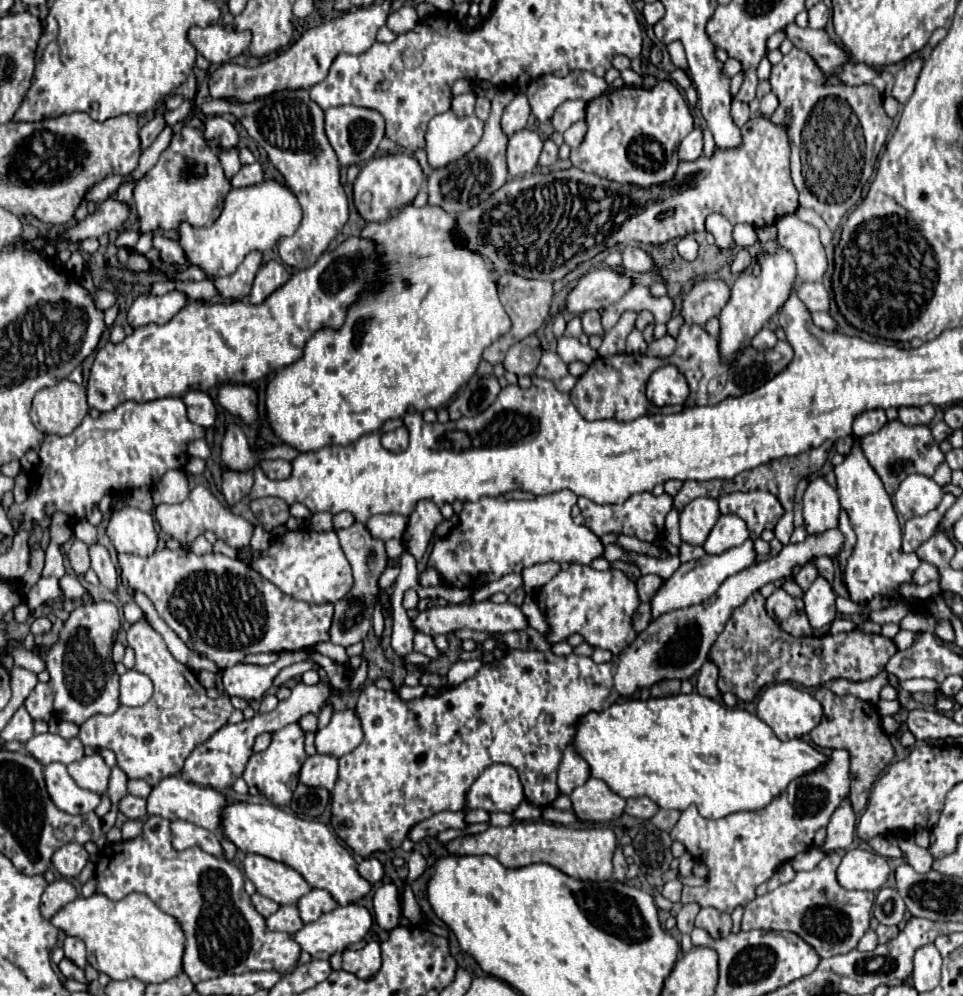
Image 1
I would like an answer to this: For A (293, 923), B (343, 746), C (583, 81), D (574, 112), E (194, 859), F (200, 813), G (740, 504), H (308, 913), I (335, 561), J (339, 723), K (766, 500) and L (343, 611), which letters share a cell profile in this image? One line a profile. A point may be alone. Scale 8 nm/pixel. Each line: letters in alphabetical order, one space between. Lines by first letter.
A
B J
C
D
E
F
G K
H
I
L

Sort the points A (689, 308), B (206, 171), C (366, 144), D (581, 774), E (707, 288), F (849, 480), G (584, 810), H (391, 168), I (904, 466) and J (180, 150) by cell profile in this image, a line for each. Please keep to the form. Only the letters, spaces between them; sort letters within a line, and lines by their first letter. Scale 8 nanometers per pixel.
A E
B J
C
D
F
G
H
I

